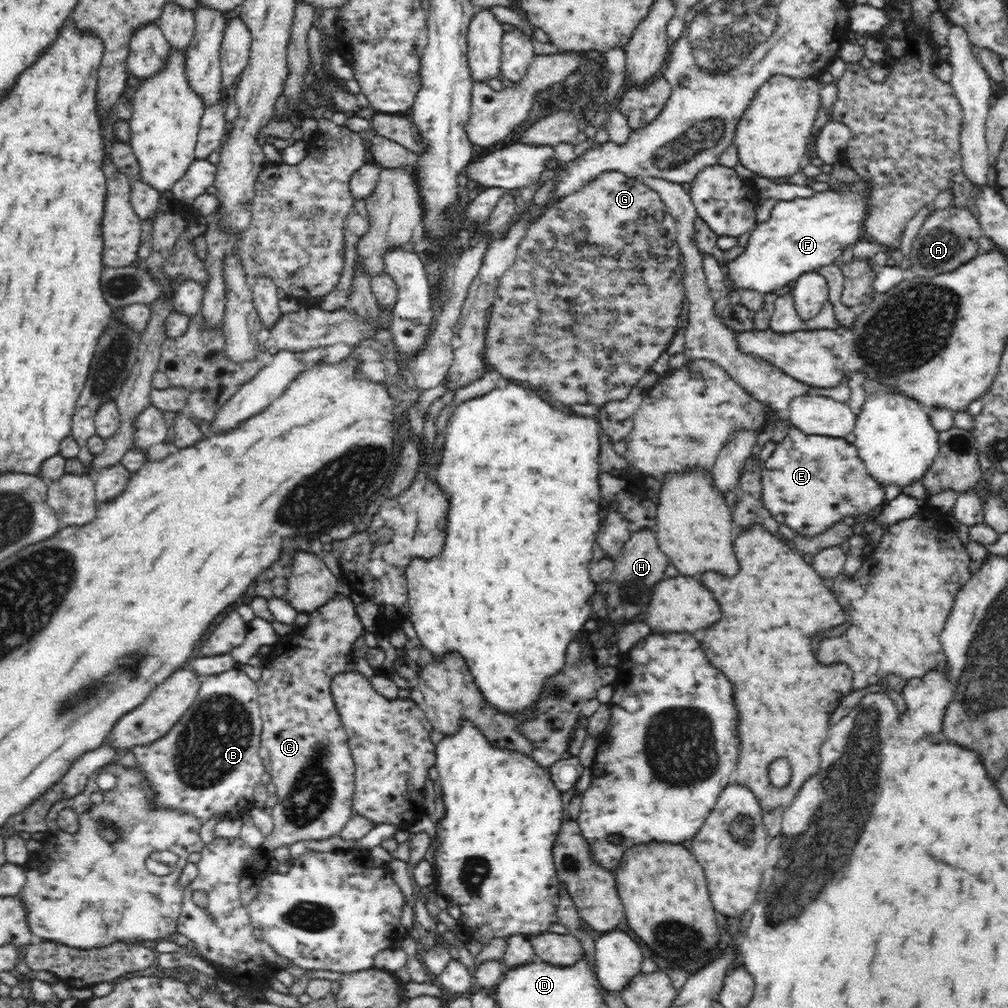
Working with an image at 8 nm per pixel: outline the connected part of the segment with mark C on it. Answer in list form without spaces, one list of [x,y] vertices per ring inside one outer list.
[[[337,594],[332,600],[329,600],[326,604],[319,606],[316,610],[309,613],[309,623],[305,626],[304,632],[301,634],[287,634],[280,637],[275,642],[276,648],[272,648],[272,656],[268,656],[268,660],[262,664],[262,673],[258,681],[259,685],[259,707],[261,719],[263,722],[262,732],[260,735],[260,748],[259,755],[263,765],[265,766],[265,772],[270,775],[270,781],[276,788],[276,798],[278,802],[272,808],[272,819],[274,819],[274,828],[270,835],[264,836],[264,843],[258,848],[259,854],[248,862],[248,865],[258,868],[258,864],[263,861],[266,862],[272,858],[273,852],[283,846],[292,846],[296,842],[304,842],[304,840],[327,840],[340,834],[340,830],[344,829],[344,826],[348,823],[348,820],[352,818],[353,798],[355,796],[355,762],[351,755],[351,749],[347,741],[347,734],[344,725],[339,717],[339,712],[335,707],[333,696],[331,695],[330,683],[332,677],[335,674],[344,672],[347,670],[347,665],[352,660],[352,645],[362,634],[365,629],[363,628],[360,617],[356,614],[354,609],[355,604],[352,602],[351,597],[345,597],[342,594]]]

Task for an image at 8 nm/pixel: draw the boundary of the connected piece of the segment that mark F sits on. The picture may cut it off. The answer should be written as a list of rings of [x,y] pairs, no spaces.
[[[863,178],[858,181],[855,185],[848,185],[842,187],[839,191],[834,191],[830,187],[826,192],[815,192],[811,196],[808,197],[800,197],[792,200],[781,200],[779,201],[771,211],[770,218],[765,222],[756,223],[752,232],[750,233],[750,237],[748,239],[747,244],[745,245],[744,252],[742,252],[737,258],[734,258],[730,263],[728,263],[728,276],[730,280],[732,280],[731,288],[733,288],[733,297],[736,298],[738,290],[754,290],[761,293],[766,292],[781,292],[787,291],[787,284],[790,282],[794,282],[798,277],[802,276],[802,274],[806,274],[806,272],[812,272],[820,270],[822,266],[828,266],[828,264],[832,264],[836,262],[844,248],[847,246],[856,244],[860,241],[860,234],[864,232],[863,228],[863,220],[867,217],[867,212],[869,211],[869,204],[867,204],[867,194],[869,193],[869,182],[863,180]]]

